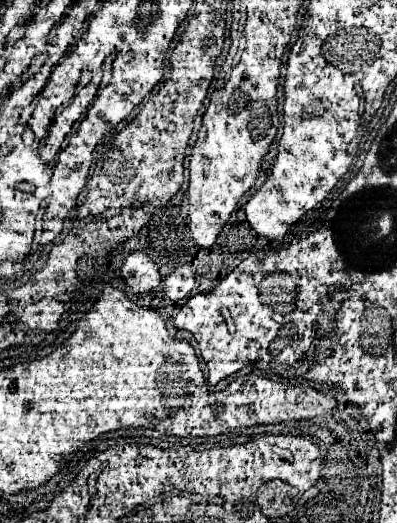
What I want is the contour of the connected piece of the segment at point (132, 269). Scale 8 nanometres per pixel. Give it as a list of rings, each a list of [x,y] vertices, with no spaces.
[[[134,251],[124,259],[122,277],[136,297],[152,293],[160,285],[160,271],[144,251]]]

